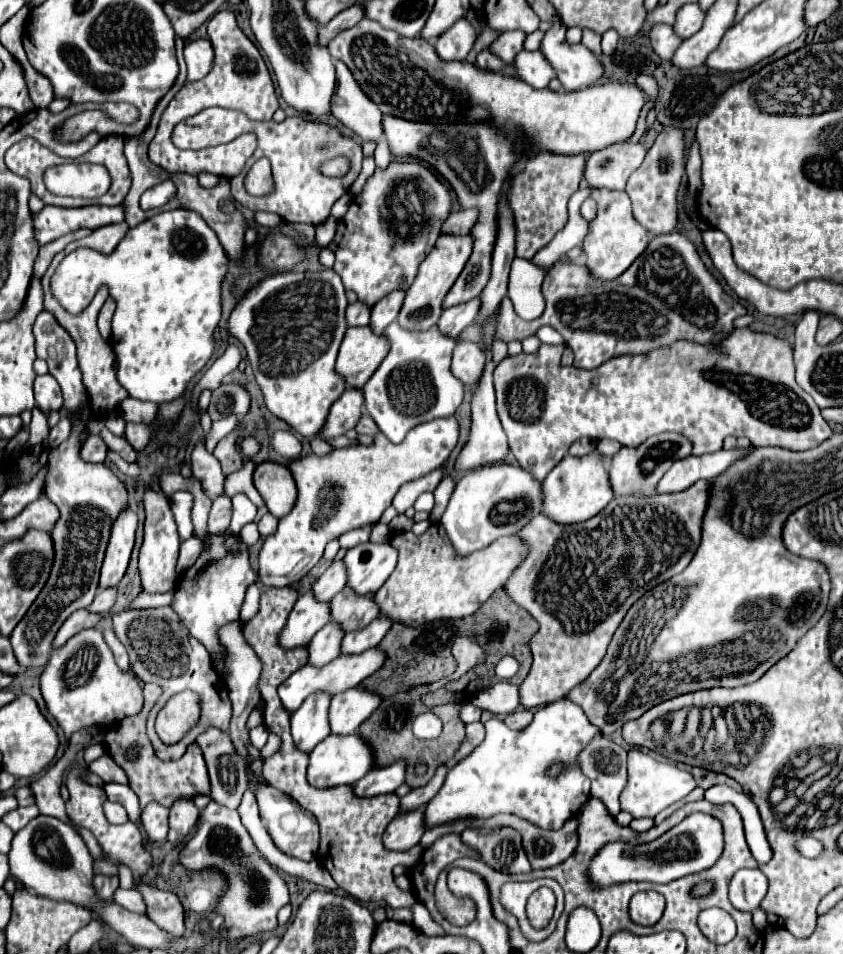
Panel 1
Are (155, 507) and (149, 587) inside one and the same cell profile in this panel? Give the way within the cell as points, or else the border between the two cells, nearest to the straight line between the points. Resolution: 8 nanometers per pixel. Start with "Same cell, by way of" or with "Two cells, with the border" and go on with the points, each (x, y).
Same cell, by way of (152, 547), (154, 570)

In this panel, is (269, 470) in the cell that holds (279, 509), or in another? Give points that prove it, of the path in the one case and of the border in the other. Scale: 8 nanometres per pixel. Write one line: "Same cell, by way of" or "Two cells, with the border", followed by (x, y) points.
Same cell, by way of (275, 490)

